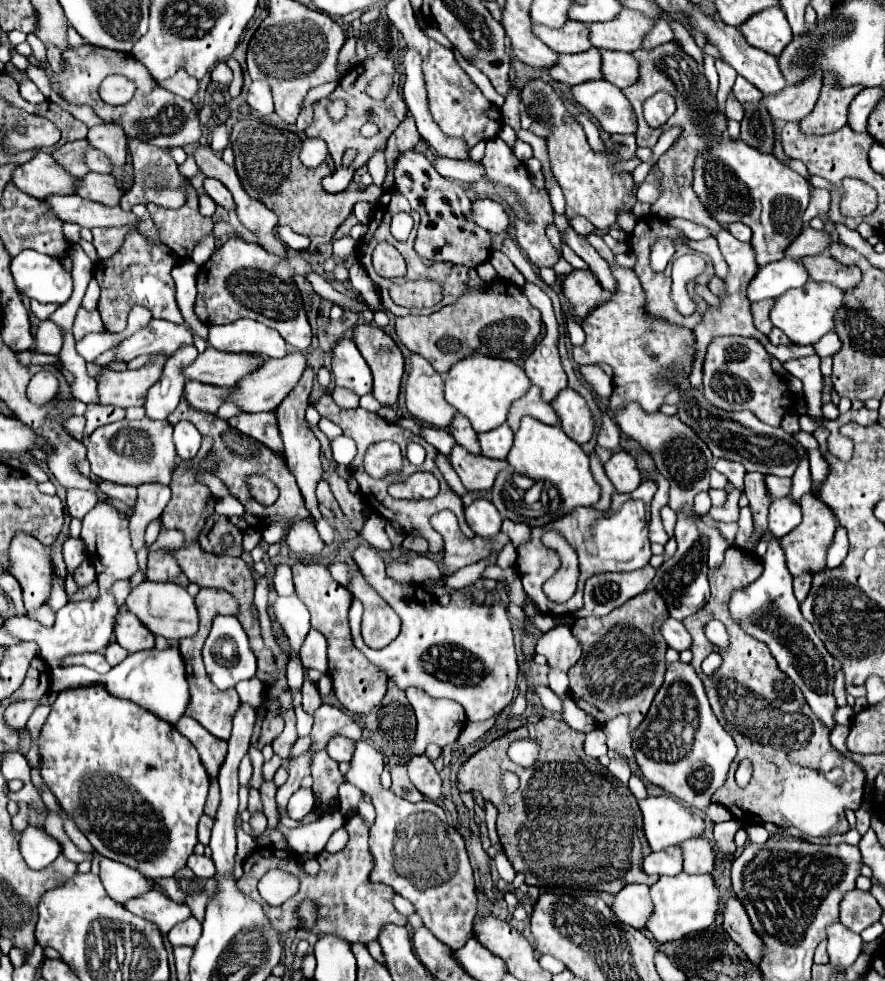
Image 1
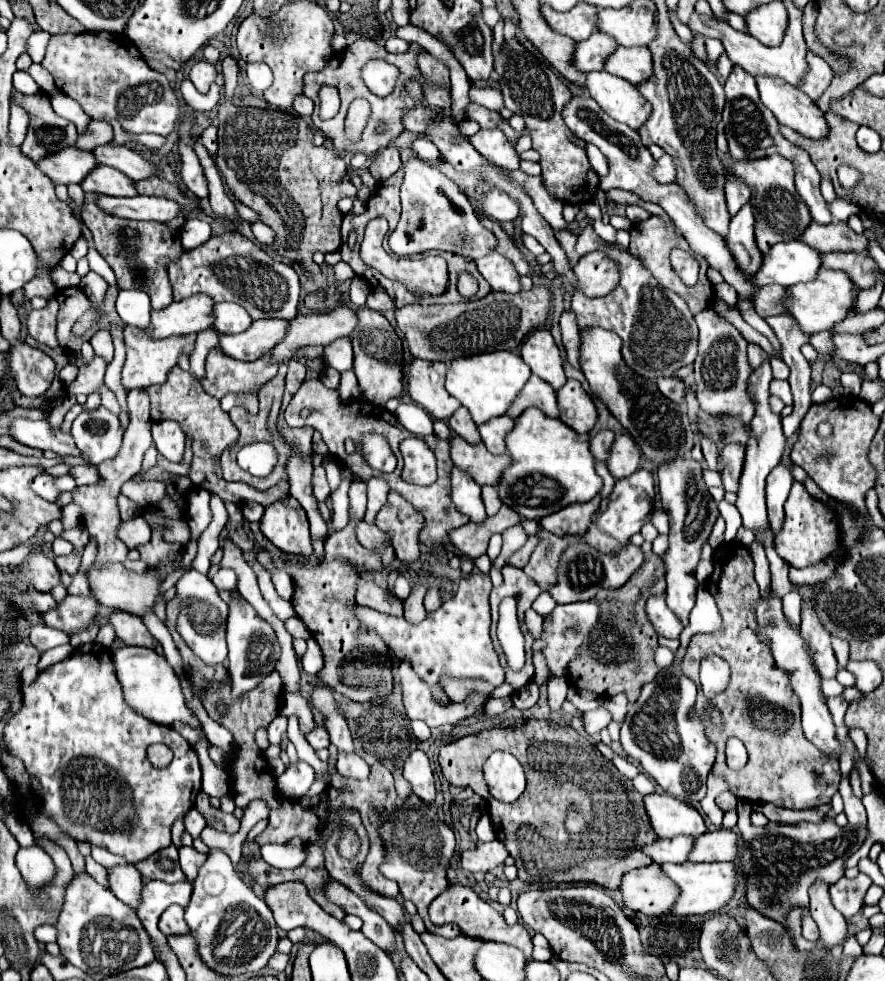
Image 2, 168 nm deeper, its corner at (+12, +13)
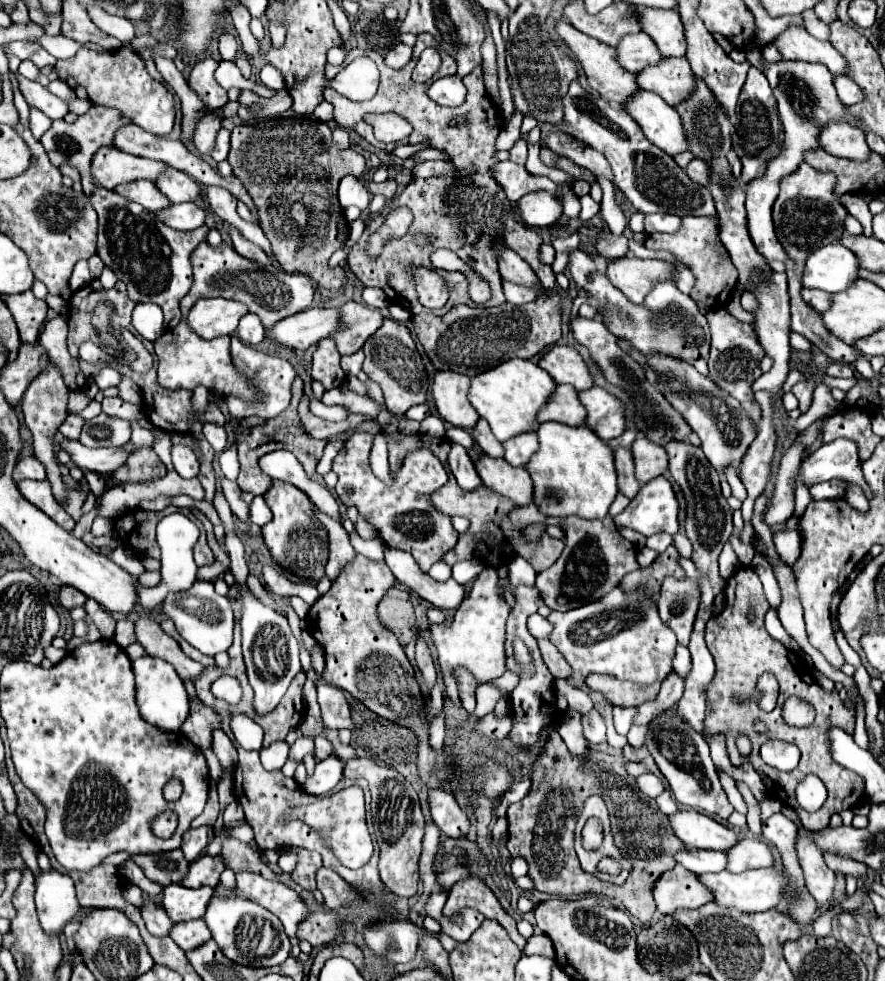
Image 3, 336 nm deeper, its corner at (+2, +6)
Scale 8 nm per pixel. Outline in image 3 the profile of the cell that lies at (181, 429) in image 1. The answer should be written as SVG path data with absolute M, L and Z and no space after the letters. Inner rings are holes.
M182 443L172 445L172 463L174 463L176 473L184 479L190 479L190 477L198 475L200 463L198 463L194 451L188 445L182 445Z

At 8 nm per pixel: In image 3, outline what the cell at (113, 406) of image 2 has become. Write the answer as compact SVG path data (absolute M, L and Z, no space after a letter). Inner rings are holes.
M130 421L130 425L132 425L132 439L130 439L130 441L132 441L134 445L152 445L152 443L154 443L152 431L140 427L138 421Z

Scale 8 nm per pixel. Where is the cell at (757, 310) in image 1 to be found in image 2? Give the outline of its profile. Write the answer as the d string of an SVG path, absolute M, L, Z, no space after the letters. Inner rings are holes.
M764 286L754 298L754 308L762 318L776 316L784 312L784 296L786 296L784 286Z

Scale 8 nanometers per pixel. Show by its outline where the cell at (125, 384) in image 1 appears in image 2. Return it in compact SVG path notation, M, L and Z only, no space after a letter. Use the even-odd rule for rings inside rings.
M134 326L124 328L124 342L128 342L128 356L122 370L122 386L126 390L132 388L146 388L152 384L164 384L168 380L168 374L174 366L178 366L178 360L182 354L190 356L194 352L196 334L186 336L168 336L168 338L152 338L144 330L138 330Z

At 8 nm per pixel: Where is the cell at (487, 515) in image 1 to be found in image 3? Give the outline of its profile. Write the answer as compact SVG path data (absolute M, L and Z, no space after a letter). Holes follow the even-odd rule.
M452 443L452 451L448 455L448 465L450 465L450 471L462 489L474 491L474 489L478 489L478 485L482 485L482 479L476 475L474 463L462 445Z

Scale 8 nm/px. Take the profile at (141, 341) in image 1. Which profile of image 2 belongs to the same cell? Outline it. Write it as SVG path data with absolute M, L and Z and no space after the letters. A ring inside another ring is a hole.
M194 294L194 296L188 296L180 302L172 302L168 308L156 312L152 310L152 324L150 328L146 330L150 336L156 336L156 338L166 338L166 336L184 336L184 334L194 334L194 332L202 332L202 330L208 330L212 328L214 324L214 300L206 294Z

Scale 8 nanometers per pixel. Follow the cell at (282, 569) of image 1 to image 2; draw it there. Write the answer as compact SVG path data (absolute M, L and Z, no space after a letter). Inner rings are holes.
M276 570L272 574L272 582L276 586L276 592L284 598L284 600L292 600L292 594L294 594L294 582L290 578L290 574L286 570Z

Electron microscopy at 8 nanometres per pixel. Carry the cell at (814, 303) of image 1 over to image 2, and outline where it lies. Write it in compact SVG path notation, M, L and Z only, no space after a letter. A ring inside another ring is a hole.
M820 268L820 276L816 276L816 280L788 288L788 294L786 294L788 310L786 312L792 314L798 320L798 324L804 328L804 332L808 332L808 334L832 332L836 328L836 324L840 324L852 312L856 296L858 296L858 288L848 278L846 272Z

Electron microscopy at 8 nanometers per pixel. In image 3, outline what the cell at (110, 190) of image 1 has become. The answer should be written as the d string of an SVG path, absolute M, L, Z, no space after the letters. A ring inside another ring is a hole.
M146 179L122 183L122 185L114 187L114 191L130 201L140 203L148 211L160 211L160 209L170 205L170 201L156 189L156 185L152 181L146 181Z

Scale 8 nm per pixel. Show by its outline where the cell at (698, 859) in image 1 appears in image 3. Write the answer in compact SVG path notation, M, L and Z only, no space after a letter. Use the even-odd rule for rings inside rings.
M754 837L740 839L730 851L726 851L730 863L726 865L726 871L730 873L742 873L748 869L760 869L760 867L772 867L774 859L770 853L770 847Z

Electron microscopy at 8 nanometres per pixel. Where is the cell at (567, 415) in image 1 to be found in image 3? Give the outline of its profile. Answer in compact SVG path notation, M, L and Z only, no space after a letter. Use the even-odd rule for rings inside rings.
M590 387L578 393L578 399L584 403L588 425L602 441L610 441L624 431L624 407L622 403L600 387Z

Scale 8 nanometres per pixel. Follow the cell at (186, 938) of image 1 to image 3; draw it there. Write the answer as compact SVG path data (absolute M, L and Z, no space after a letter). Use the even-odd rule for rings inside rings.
M190 919L190 921L182 921L182 923L174 925L170 931L170 937L174 939L174 943L180 949L190 951L190 949L204 945L212 935L210 935L210 931L202 919L196 919L196 921Z

